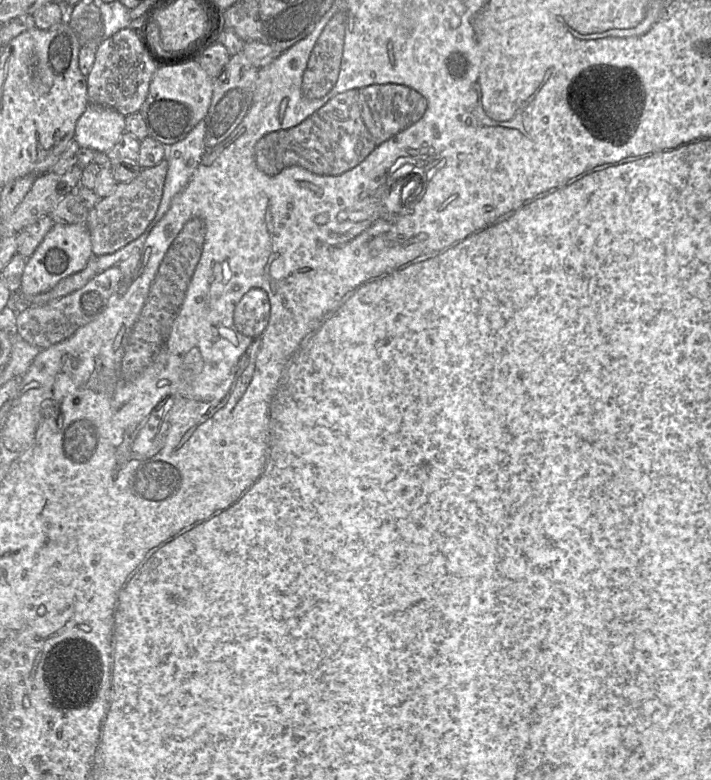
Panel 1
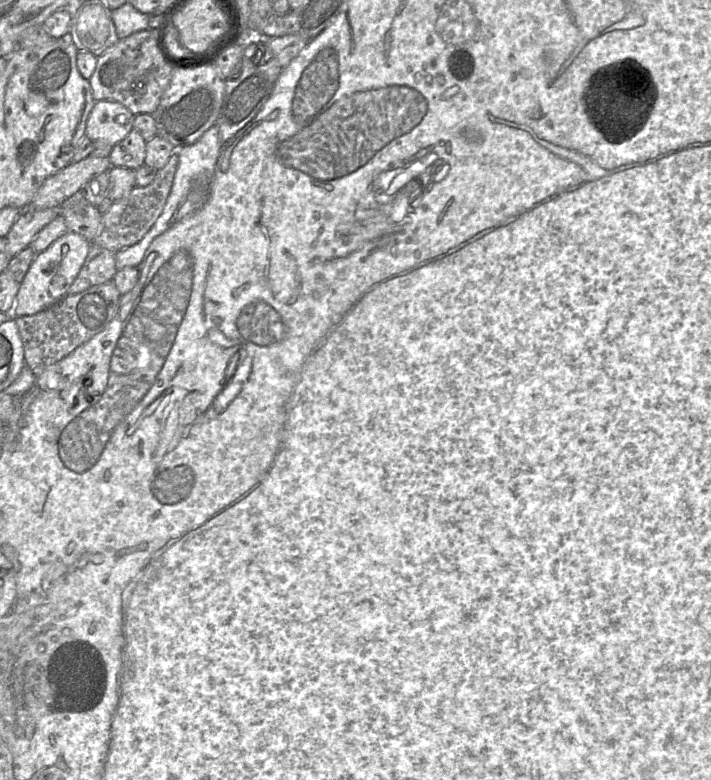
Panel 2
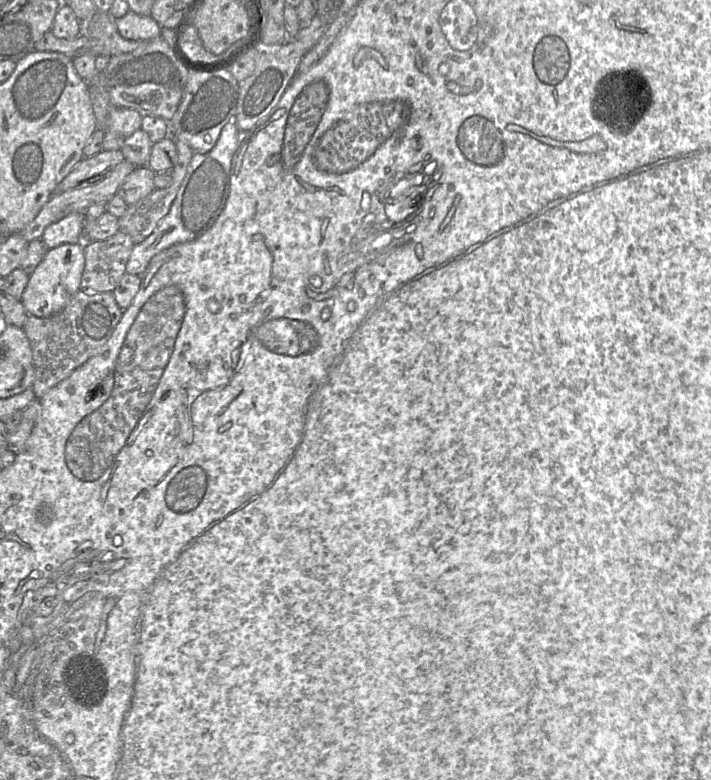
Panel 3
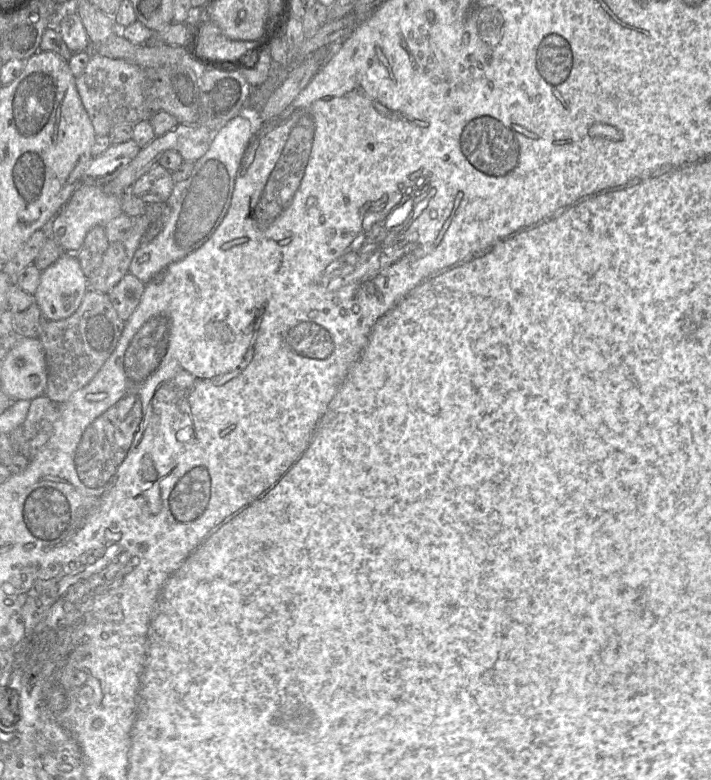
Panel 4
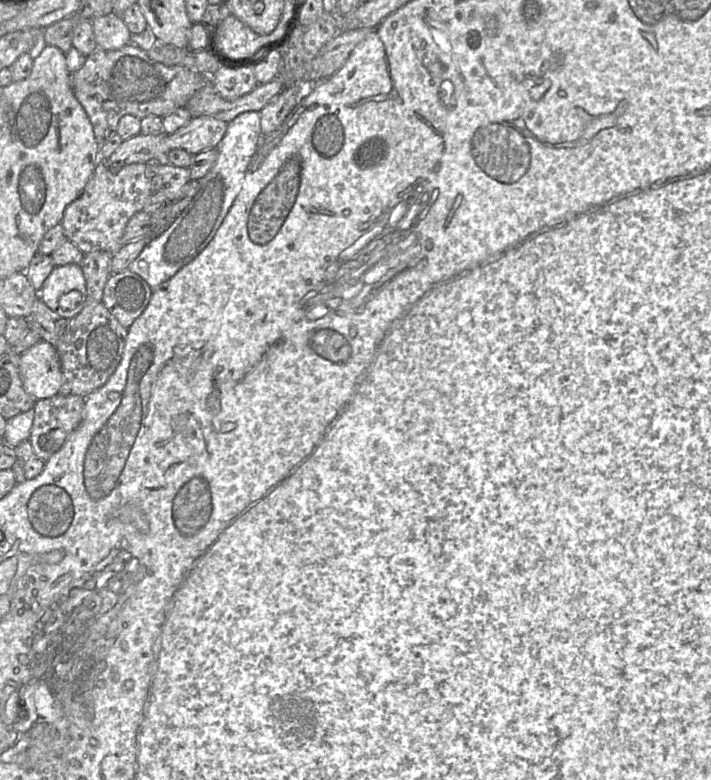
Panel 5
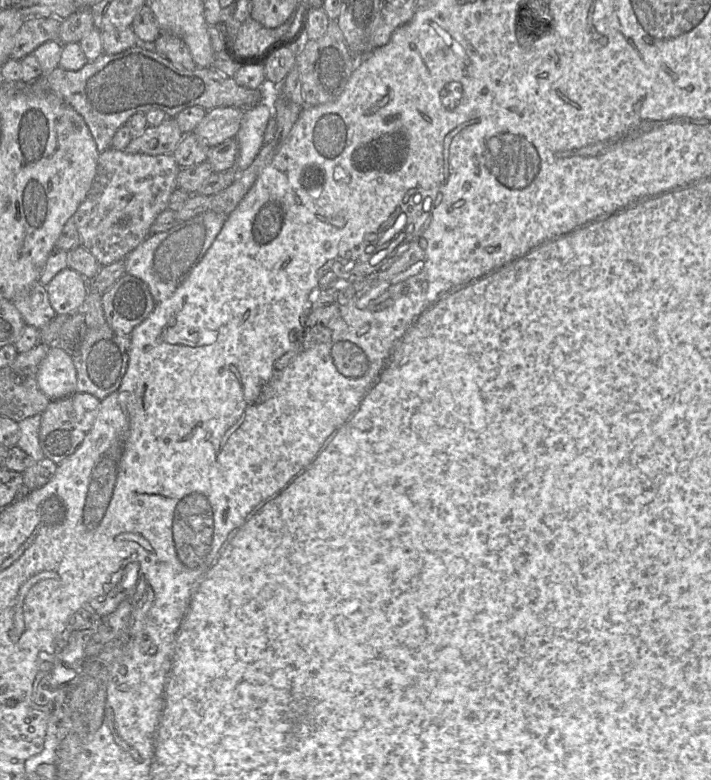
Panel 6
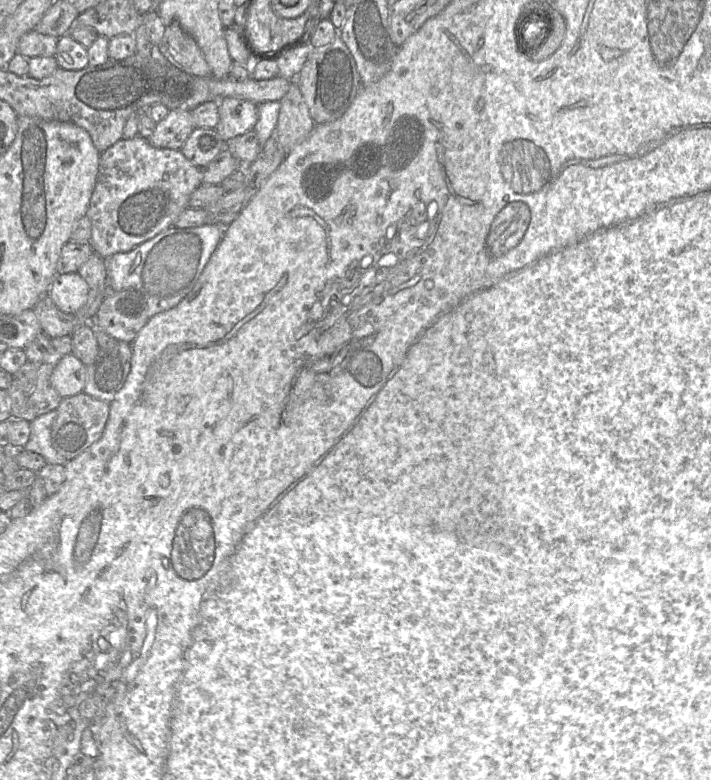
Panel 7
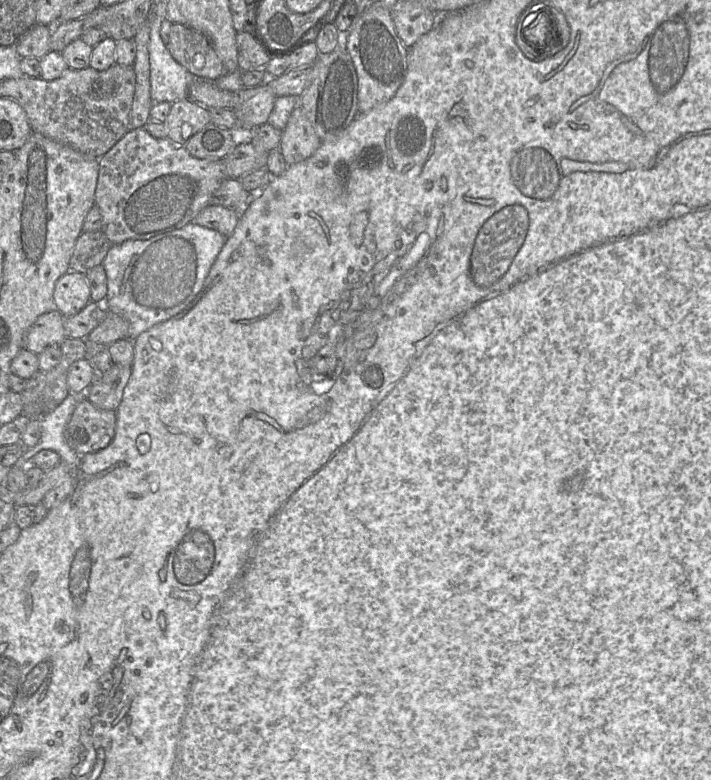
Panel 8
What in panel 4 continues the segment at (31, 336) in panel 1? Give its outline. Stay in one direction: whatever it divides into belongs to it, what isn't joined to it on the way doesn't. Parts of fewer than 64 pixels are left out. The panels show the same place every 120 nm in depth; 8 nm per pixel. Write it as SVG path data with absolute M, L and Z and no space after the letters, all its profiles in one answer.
M90 290L86 291L79 308L71 316L62 320L43 322L38 339L43 346L47 365L47 385L44 395L56 403L62 403L87 385L115 350L124 326L125 322L117 315L108 295Z

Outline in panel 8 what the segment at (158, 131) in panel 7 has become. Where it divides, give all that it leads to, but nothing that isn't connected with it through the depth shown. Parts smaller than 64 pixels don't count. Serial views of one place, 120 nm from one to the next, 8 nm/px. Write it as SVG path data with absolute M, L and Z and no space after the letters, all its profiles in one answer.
M188 99L174 102L164 121L167 138L176 145L185 145L188 140L211 122L210 110Z

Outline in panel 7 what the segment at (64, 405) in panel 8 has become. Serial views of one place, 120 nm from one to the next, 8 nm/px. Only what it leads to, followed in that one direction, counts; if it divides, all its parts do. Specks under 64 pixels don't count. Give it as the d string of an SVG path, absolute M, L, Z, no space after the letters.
M53 410L31 421L30 437L23 449L42 455L47 464L60 464L65 466L68 460L56 452L51 441L52 424L56 417L57 411Z

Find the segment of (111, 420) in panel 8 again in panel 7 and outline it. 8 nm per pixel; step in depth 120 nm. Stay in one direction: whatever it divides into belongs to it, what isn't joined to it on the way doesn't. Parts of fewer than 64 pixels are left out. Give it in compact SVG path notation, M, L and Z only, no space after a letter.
M82 391L77 395L63 398L56 411L57 417L51 429L52 446L59 455L70 461L102 436L109 419L110 404Z

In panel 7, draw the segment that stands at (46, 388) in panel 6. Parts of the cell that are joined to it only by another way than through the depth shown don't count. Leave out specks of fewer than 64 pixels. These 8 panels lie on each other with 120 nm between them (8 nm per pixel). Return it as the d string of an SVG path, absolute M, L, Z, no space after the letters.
M73 354L65 355L55 366L50 382L62 398L81 393L87 379L87 366Z

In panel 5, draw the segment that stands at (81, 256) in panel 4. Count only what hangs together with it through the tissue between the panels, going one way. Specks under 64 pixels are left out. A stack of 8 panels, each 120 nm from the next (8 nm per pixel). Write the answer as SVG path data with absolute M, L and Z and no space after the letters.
M93 251L84 255L81 268L86 280L89 301L102 301L104 287L111 274L113 255L106 251Z

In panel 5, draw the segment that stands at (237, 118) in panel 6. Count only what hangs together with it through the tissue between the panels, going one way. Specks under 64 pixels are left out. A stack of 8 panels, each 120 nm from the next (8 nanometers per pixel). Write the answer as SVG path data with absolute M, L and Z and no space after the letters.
M211 116L192 118L185 126L162 139L163 159L173 149L184 149L191 155L216 148L224 137L227 125L225 121Z

